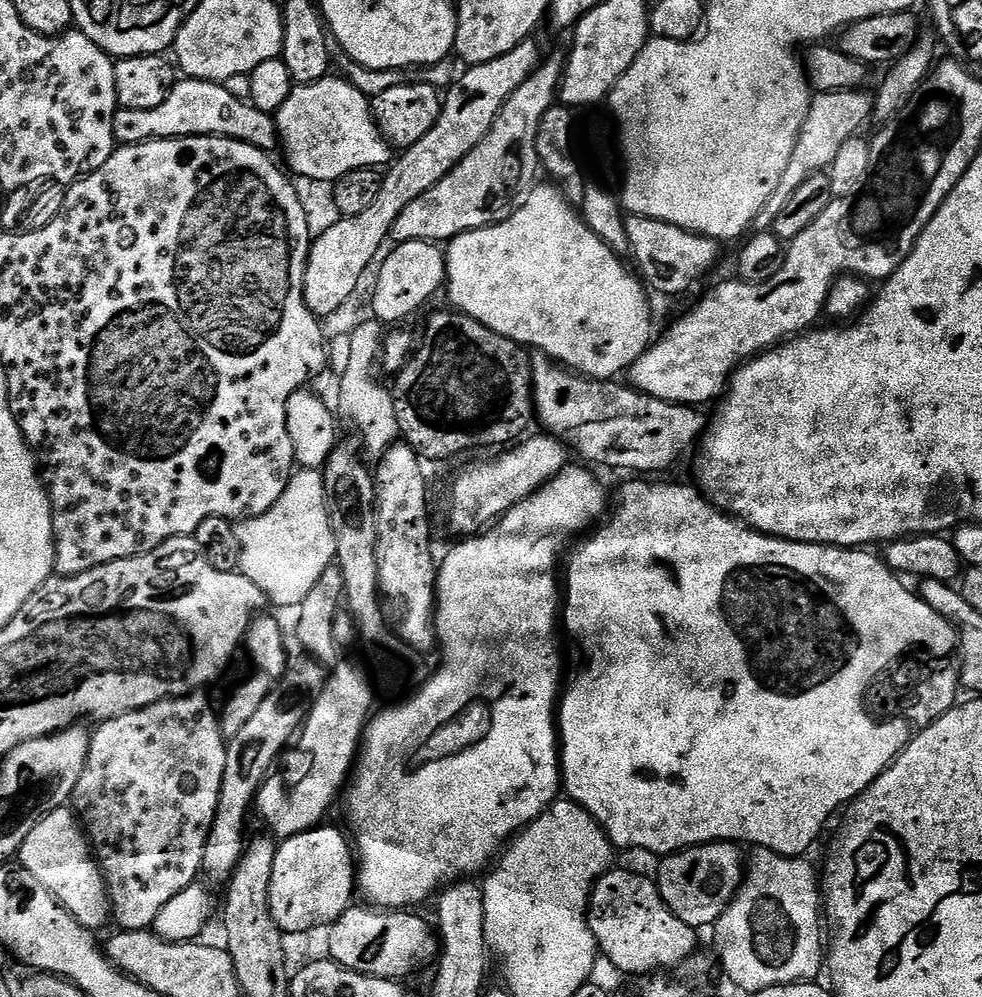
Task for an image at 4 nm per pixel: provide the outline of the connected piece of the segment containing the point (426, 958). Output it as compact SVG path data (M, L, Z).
M353 906L327 929L327 955L344 968L387 980L403 981L404 976L431 965L441 950L433 925L415 916L412 910L377 910L372 906Z

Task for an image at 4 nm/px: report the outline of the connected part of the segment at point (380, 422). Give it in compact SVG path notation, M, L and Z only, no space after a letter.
M375 318L368 320L358 325L350 338L348 358L338 390L337 409L341 413L350 412L358 428L357 435L360 437L363 449L367 453L374 453L374 456L381 456L399 439L400 427L396 401L391 391L387 387L384 388L375 376L376 368L378 372L379 354L386 330L379 320Z

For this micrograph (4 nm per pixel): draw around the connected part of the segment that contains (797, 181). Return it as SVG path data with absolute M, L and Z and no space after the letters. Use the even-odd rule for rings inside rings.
M853 90L851 92L816 92L810 102L810 110L806 114L806 122L802 122L802 130L798 134L798 142L794 142L794 154L790 154L790 162L786 162L786 170L782 170L782 178L780 184L774 190L774 194L770 194L770 202L766 202L766 206L762 206L762 210L756 216L754 225L756 232L769 231L774 222L774 218L778 218L778 214L782 214L786 202L790 202L790 198L794 195L794 190L798 190L798 186L802 186L811 178L811 176L819 176L825 170L831 168L832 163L838 155L838 150L842 148L847 139L857 135L861 131L859 129L864 123L872 120L873 97L864 90Z

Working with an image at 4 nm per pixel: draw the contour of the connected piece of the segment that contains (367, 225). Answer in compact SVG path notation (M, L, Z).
M532 38L523 40L517 48L510 50L510 54L502 54L502 58L494 58L490 62L471 65L467 69L468 73L465 71L459 80L447 89L442 100L440 117L430 130L430 134L426 134L426 138L414 142L414 146L403 149L395 157L391 167L387 169L389 172L383 173L382 190L378 190L378 199L370 205L370 210L365 210L364 213L357 216L337 219L337 224L330 225L321 236L319 233L313 239L304 275L304 297L306 306L314 315L318 318L334 315L355 294L356 287L359 286L360 279L364 276L364 271L371 266L372 259L374 259L374 264L377 257L381 255L380 247L386 242L389 243L392 227L394 222L398 222L398 216L402 214L402 210L406 210L406 206L410 206L410 202L414 202L414 198L422 198L422 194L426 194L426 190L430 190L435 184L442 182L442 178L446 178L446 174L450 174L450 170L454 170L454 166L458 166L462 162L462 158L466 158L466 154L470 154L470 150L474 150L478 146L478 142L482 142L482 138L490 131L492 123L498 118L500 107L506 102L506 98L510 98L510 94L514 94L514 90L518 90L518 86L522 86L522 82L526 82L526 78L530 78L533 70L540 65L542 53L534 41L535 39Z

